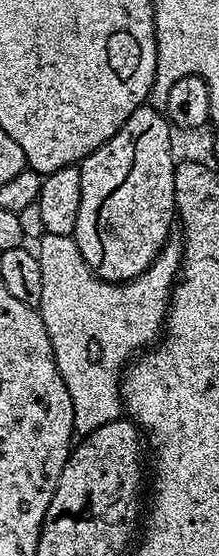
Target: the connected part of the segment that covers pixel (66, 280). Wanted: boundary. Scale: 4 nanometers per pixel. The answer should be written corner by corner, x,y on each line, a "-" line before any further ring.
43,234
37,239
36,253
40,260
40,281
44,284
40,292
40,304
36,309
44,320
56,368
68,388
68,396
72,396
75,431
85,436
123,417
120,383
124,367
163,333
170,291
174,289
182,268
182,244
178,240
167,242
166,247
158,253
158,259
131,282
106,282
96,277
92,268
88,268
84,256
80,256
80,248
74,243
73,237
68,235

